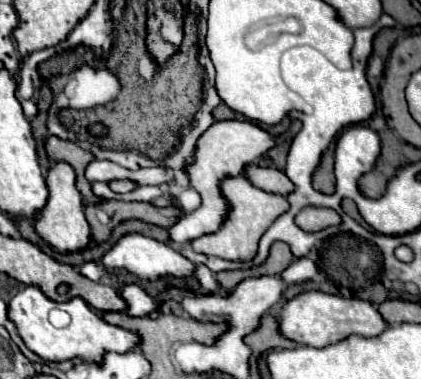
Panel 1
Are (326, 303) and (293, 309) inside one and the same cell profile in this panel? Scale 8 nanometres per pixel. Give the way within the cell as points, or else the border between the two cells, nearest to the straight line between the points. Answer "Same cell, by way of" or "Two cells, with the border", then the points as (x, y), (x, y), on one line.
Same cell, by way of (296, 312)

